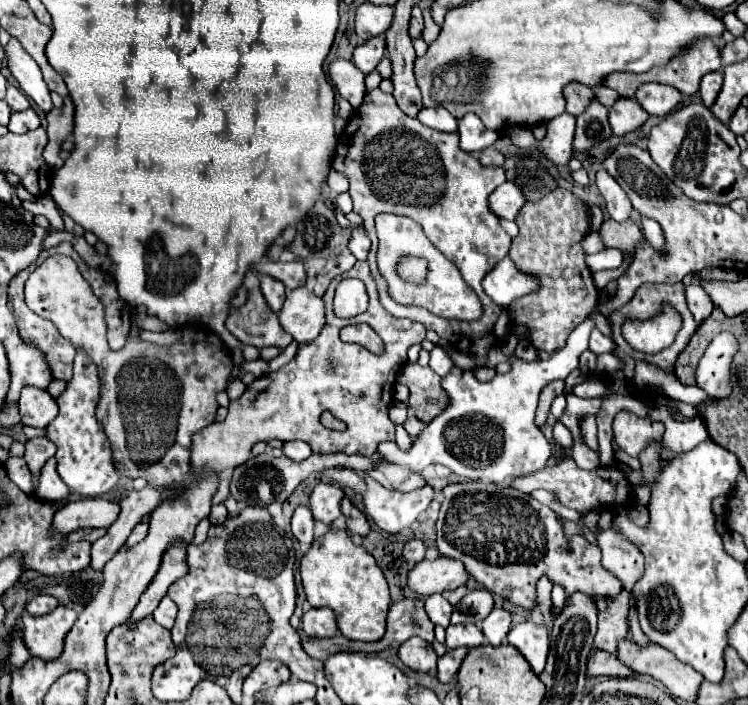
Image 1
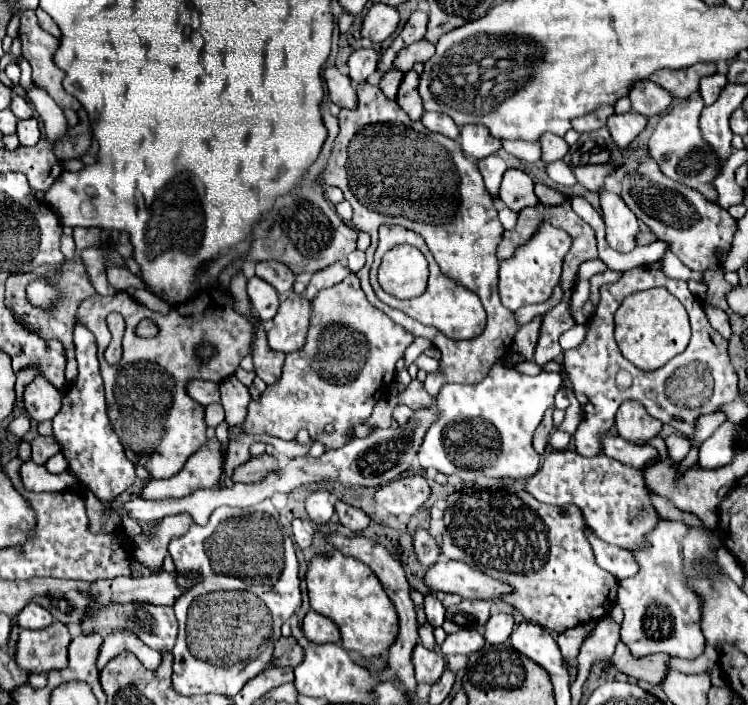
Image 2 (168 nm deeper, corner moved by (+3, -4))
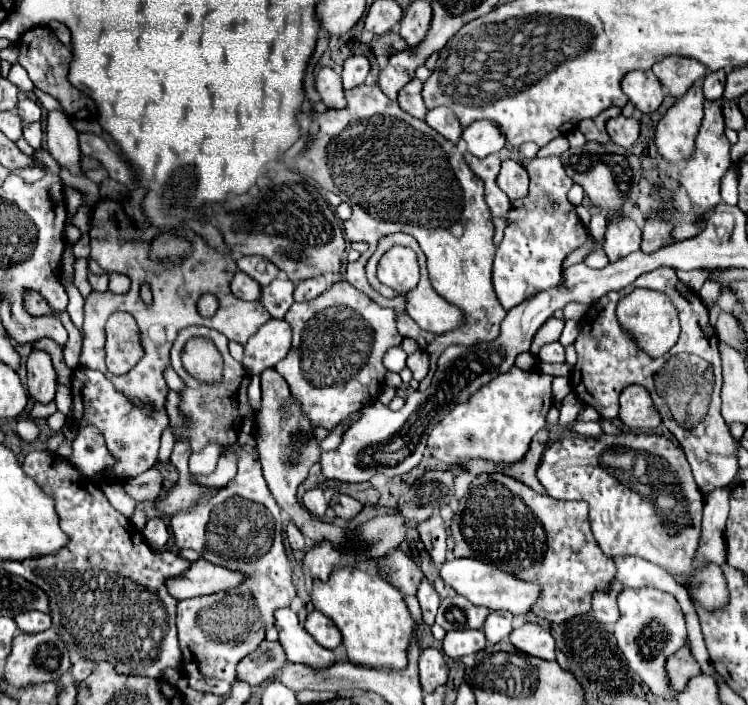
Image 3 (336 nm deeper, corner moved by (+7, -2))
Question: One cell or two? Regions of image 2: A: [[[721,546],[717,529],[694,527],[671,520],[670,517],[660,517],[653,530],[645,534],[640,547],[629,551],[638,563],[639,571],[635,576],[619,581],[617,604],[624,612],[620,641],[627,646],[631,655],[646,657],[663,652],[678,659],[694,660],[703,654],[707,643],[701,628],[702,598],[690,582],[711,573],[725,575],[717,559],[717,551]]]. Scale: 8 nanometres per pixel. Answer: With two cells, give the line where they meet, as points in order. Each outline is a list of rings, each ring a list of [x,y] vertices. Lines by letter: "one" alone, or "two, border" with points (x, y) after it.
A: one

